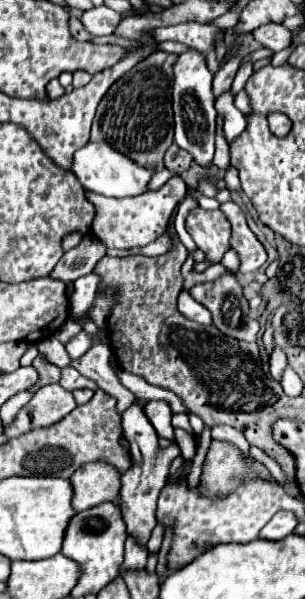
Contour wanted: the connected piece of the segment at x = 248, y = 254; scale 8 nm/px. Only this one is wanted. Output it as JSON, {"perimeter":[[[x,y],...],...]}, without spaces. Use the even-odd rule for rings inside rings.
{"perimeter":[[[223,203],[221,211],[227,215],[231,223],[231,247],[235,247],[235,251],[241,257],[241,273],[255,273],[267,261],[265,247],[247,227],[245,213],[237,203]]]}

